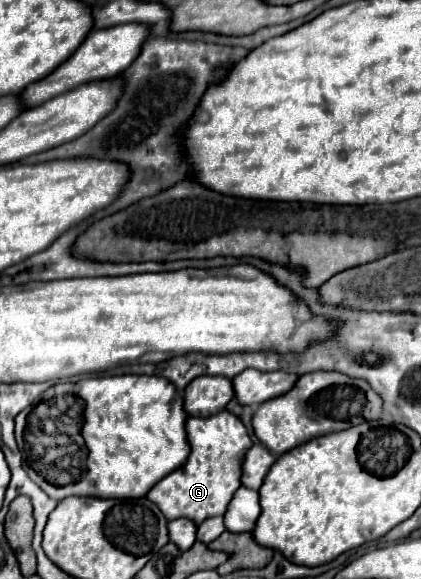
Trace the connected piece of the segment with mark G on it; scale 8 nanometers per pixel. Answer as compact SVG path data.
M221 411L213 417L189 417L185 427L191 445L187 463L163 477L147 493L147 499L153 501L169 521L187 517L199 525L207 517L225 513L233 493L241 487L241 461L253 443L247 427L229 411Z

